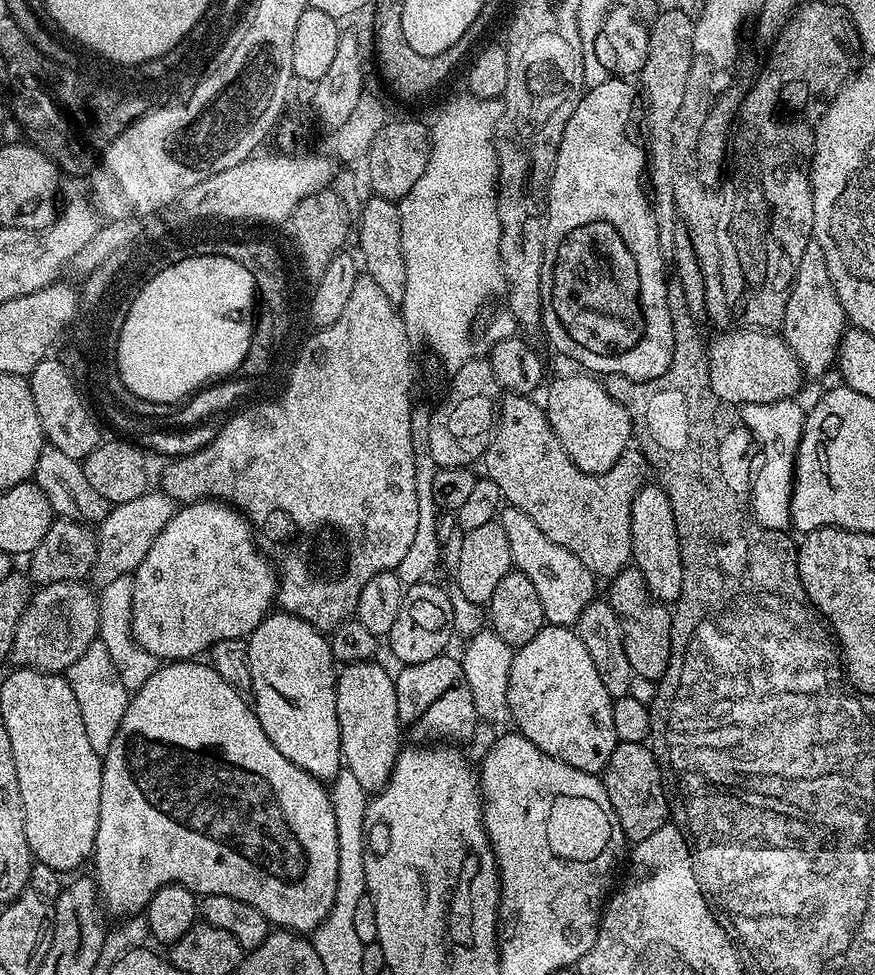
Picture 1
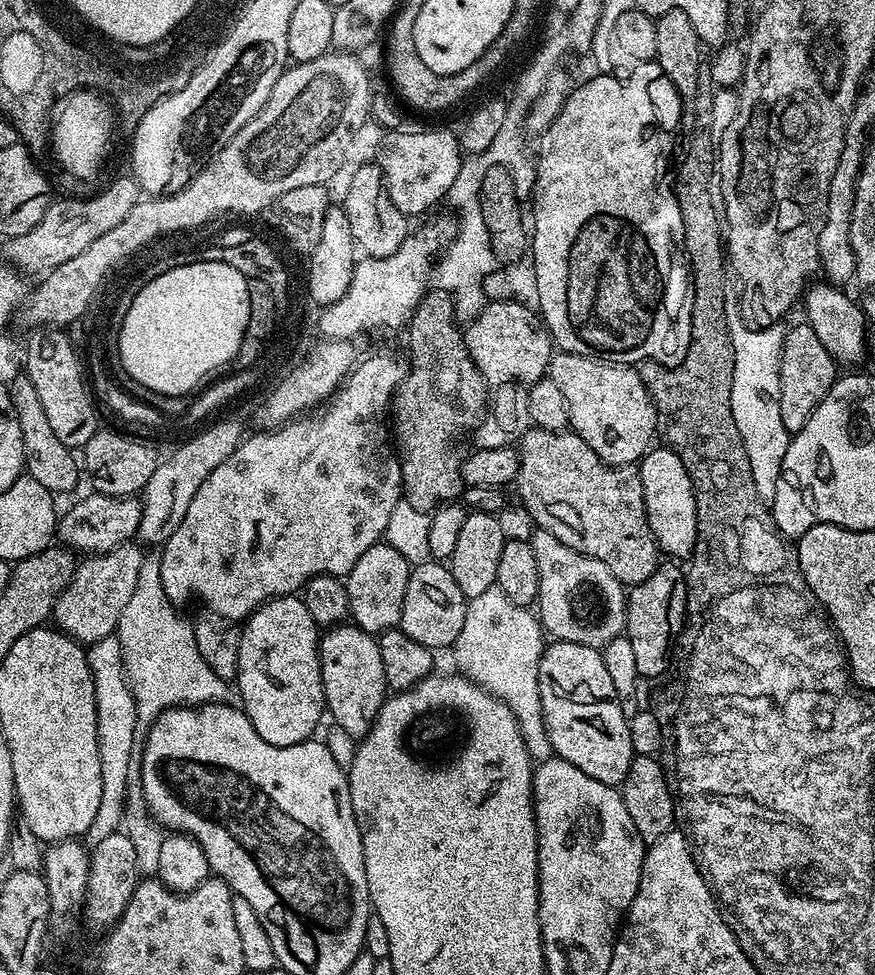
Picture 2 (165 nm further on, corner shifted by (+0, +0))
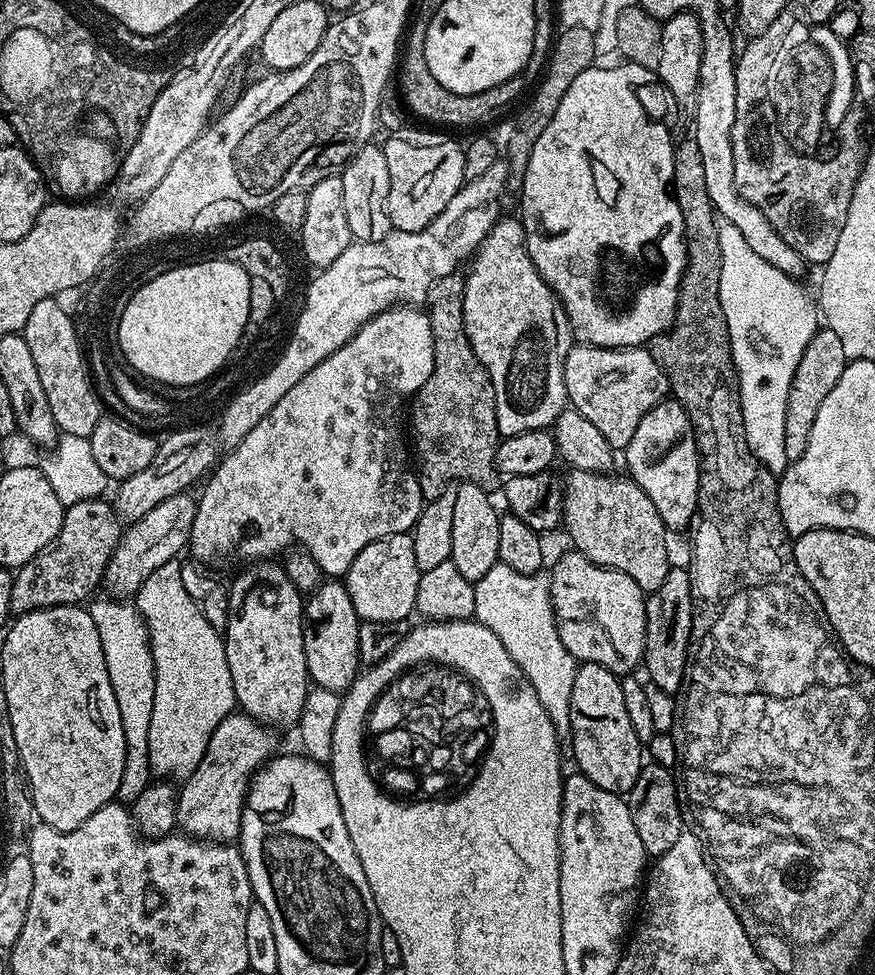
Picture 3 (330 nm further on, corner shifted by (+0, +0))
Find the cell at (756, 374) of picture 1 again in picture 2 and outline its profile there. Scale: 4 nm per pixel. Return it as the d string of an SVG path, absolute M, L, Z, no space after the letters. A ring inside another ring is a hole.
M800 322L784 333L784 345L780 355L780 409L782 422L790 434L798 433L806 422L810 422L810 414L826 398L832 389L832 383L838 379L836 359L822 346L818 334L806 322Z

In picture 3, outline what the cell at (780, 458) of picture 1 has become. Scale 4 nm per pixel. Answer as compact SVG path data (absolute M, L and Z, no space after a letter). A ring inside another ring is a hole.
M729 220L719 221L718 246L718 294L740 383L746 442L754 458L758 458L766 470L779 474L785 472L790 463L786 458L786 402L790 402L794 370L798 370L798 362L802 362L810 338L818 331L818 308L797 277L787 276L770 262L758 258L746 238L742 238L742 230Z

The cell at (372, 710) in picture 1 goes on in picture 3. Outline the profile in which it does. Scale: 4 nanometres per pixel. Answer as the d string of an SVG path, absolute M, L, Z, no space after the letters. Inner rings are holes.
M325 579L307 597L304 606L304 649L308 678L315 687L343 694L356 681L362 668L358 658L360 621L354 602L350 602L350 594L339 579Z

